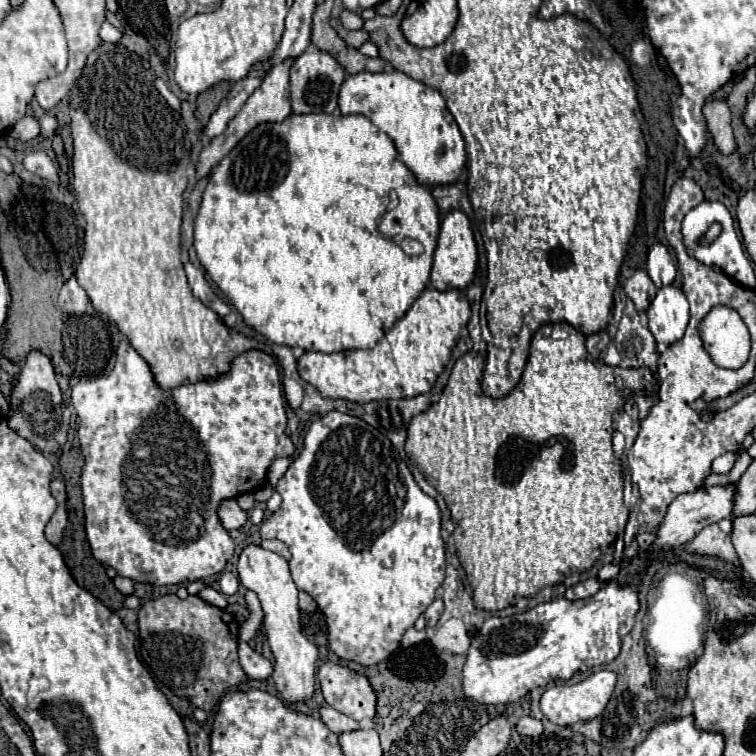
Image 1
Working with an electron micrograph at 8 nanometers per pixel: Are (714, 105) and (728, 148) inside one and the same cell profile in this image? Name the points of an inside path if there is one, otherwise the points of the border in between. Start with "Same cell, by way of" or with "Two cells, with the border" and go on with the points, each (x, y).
Same cell, by way of (721, 127)

